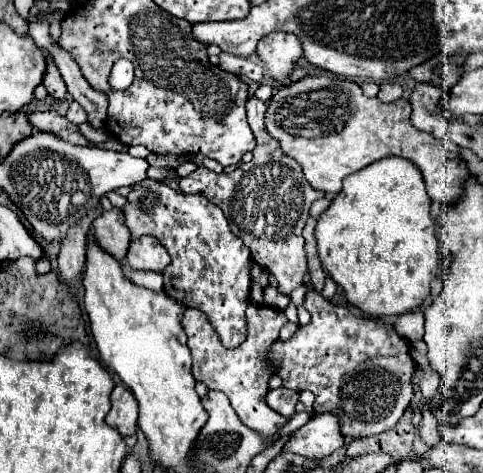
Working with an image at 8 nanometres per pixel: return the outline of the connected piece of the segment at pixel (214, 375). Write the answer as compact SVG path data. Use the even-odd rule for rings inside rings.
M252 302L247 307L246 317L246 326L248 326L246 340L238 348L226 348L226 346L222 346L216 330L208 322L206 314L202 314L200 310L194 310L194 308L186 308L182 326L188 336L188 348L190 348L192 360L194 360L192 374L196 380L204 382L210 390L222 390L230 398L232 408L236 410L236 414L248 428L260 432L266 438L272 438L280 430L280 426L284 426L288 420L284 416L280 416L278 412L274 412L266 404L268 378L272 376L272 372L268 370L264 356L266 356L268 346L274 340L278 340L278 332L288 320L283 311Z

